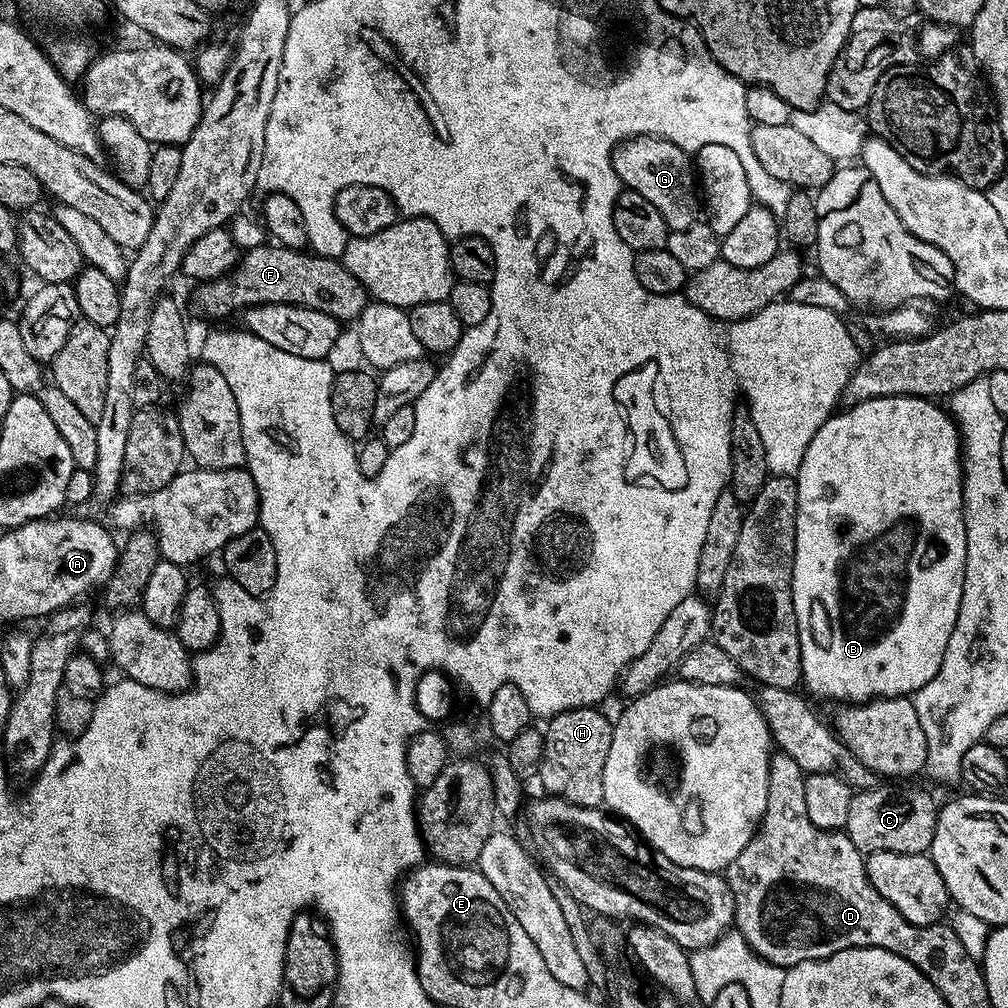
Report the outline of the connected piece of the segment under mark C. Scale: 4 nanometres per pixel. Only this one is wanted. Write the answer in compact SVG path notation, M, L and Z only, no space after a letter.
M865 788L857 791L850 802L850 814L846 814L846 826L850 842L858 846L858 850L865 854L870 852L897 852L898 854L927 853L932 846L934 838L934 826L936 825L936 813L938 803L928 792L920 788Z

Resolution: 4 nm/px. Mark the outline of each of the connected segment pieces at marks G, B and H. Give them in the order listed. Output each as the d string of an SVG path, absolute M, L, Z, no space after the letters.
M635 136L632 140L624 140L612 149L612 165L627 191L642 194L642 198L658 206L666 218L669 232L686 230L701 219L702 196L698 191L693 157L674 142L657 136Z
M895 396L895 397L894 397L894 398L874 398L874 399L873 399L873 400L867 400L867 401L866 401L866 402L862 402L862 403L861 403L861 404L854 404L854 405L851 405L851 406L848 406L848 407L845 407L845 408L844 408L844 409L843 409L843 410L844 410L844 411L845 411L845 412L843 412L843 410L840 410L840 411L837 411L837 412L836 412L836 413L835 413L835 414L833 414L833 415L831 415L831 416L829 416L829 417L828 417L828 420L827 420L827 421L826 421L826 422L825 422L825 424L824 424L824 425L823 425L823 426L821 426L821 428L820 428L820 429L819 429L819 430L818 430L818 434L814 434L814 438L813 438L813 439L812 439L812 441L811 441L811 442L810 442L810 446L806 446L806 458L802 458L802 466L801 466L801 467L800 467L800 469L799 469L799 470L798 470L798 471L797 471L797 472L796 472L796 473L795 473L795 476L794 476L794 479L795 479L795 481L796 481L796 489L797 489L797 490L798 490L798 510L797 510L797 511L796 511L796 553L795 553L795 554L794 554L794 566L793 566L793 567L792 567L792 601L793 601L793 602L794 602L794 614L795 614L795 615L796 615L796 621L797 621L797 622L798 622L798 638L799 638L799 639L800 639L800 649L801 649L801 650L802 650L802 684L803 684L803 687L805 687L805 686L806 686L806 687L808 687L808 688L809 688L809 690L808 690L808 689L807 689L807 691L808 691L808 692L809 692L809 693L811 693L811 695L812 695L812 696L813 696L813 697L815 697L815 696L814 696L814 695L816 695L816 696L821 696L821 698L822 698L822 699L824 699L824 700L840 700L840 701L836 701L836 702L843 702L843 703L844 703L844 704L845 704L845 705L848 705L848 706L855 706L855 705L858 705L858 704L862 704L862 703L865 703L865 702L867 702L867 701L870 701L870 700L875 700L875 699L877 699L877 698L883 698L883 697L886 697L886 696L906 696L906 697L911 697L911 696L912 696L912 695L913 695L913 694L915 694L915 692L917 692L917 691L918 691L918 690L922 690L922 686L926 686L926 682L930 682L930 678L934 678L934 674L938 674L938 666L942 666L942 658L943 658L943 657L944 657L944 655L945 655L945 654L946 654L946 646L947 646L947 645L948 645L948 643L949 643L949 642L950 642L950 634L954 634L954 622L958 622L958 610L959 610L959 609L960 609L960 603L961 603L961 602L962 602L962 586L963 586L963 585L964 585L964 567L965 567L965 566L966 566L966 526L965 526L965 525L964 525L964 469L963 469L963 467L962 467L962 441L961 441L961 439L960 439L960 431L958 431L958 429L956 429L956 421L955 421L955 420L953 420L953 419L952 419L952 417L951 417L951 415L949 415L949 413L948 413L948 412L947 412L947 411L945 411L945 409L944 409L944 412L943 412L943 410L942 410L942 409L940 409L940 408L939 408L939 406L938 406L938 405L936 405L936 404L939 404L939 403L937 403L937 401L936 401L936 400L935 400L935 399L932 399L932 398L925 398L925 397L922 397L922 396Z
M596 706L575 708L547 721L538 773L538 781L547 795L583 808L600 808L604 804L604 771L606 754L610 754L613 721L607 720L600 711Z

